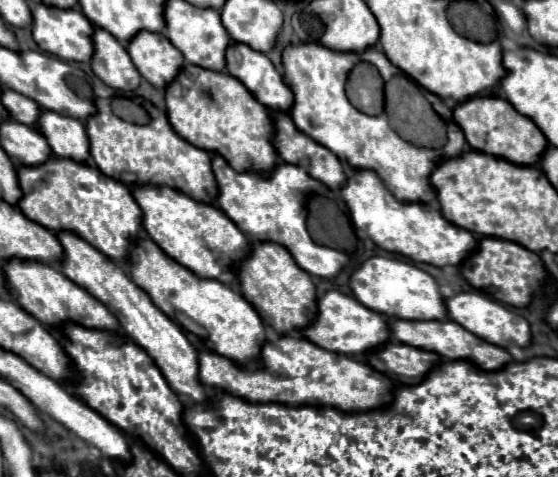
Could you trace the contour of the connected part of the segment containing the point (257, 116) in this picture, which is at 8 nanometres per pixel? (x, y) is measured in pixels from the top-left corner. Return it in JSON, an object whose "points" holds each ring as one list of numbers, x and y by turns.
{"points":[[185,63,185,73,191,75,187,85,183,85,183,67,181,67,175,81,165,87,165,105,167,105,167,117,171,127,195,147,225,155,225,159,229,159,229,165,235,171,245,171,245,167,253,167,253,171,269,171,269,167,275,167,277,153,271,145,273,119,267,113,267,109,261,103,257,103,257,99,253,99,249,89,239,79,233,79,233,75,223,71,211,71,211,69]]}

